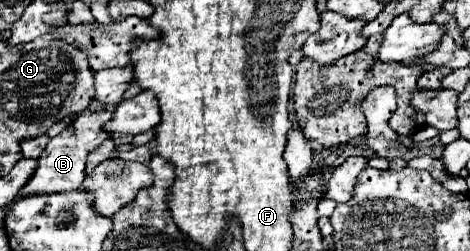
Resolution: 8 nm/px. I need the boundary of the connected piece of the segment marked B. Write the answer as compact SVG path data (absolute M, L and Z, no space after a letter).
M98 109L98 111L82 111L74 117L74 121L54 139L50 139L48 147L44 149L42 157L38 159L38 169L34 173L34 177L24 185L24 189L18 193L16 199L26 197L26 195L34 195L34 193L54 193L54 191L72 191L78 189L78 185L84 181L86 173L86 157L90 151L94 151L102 141L110 139L112 135L106 133L102 129L102 125L106 125L106 121L110 121L112 113L106 109Z

